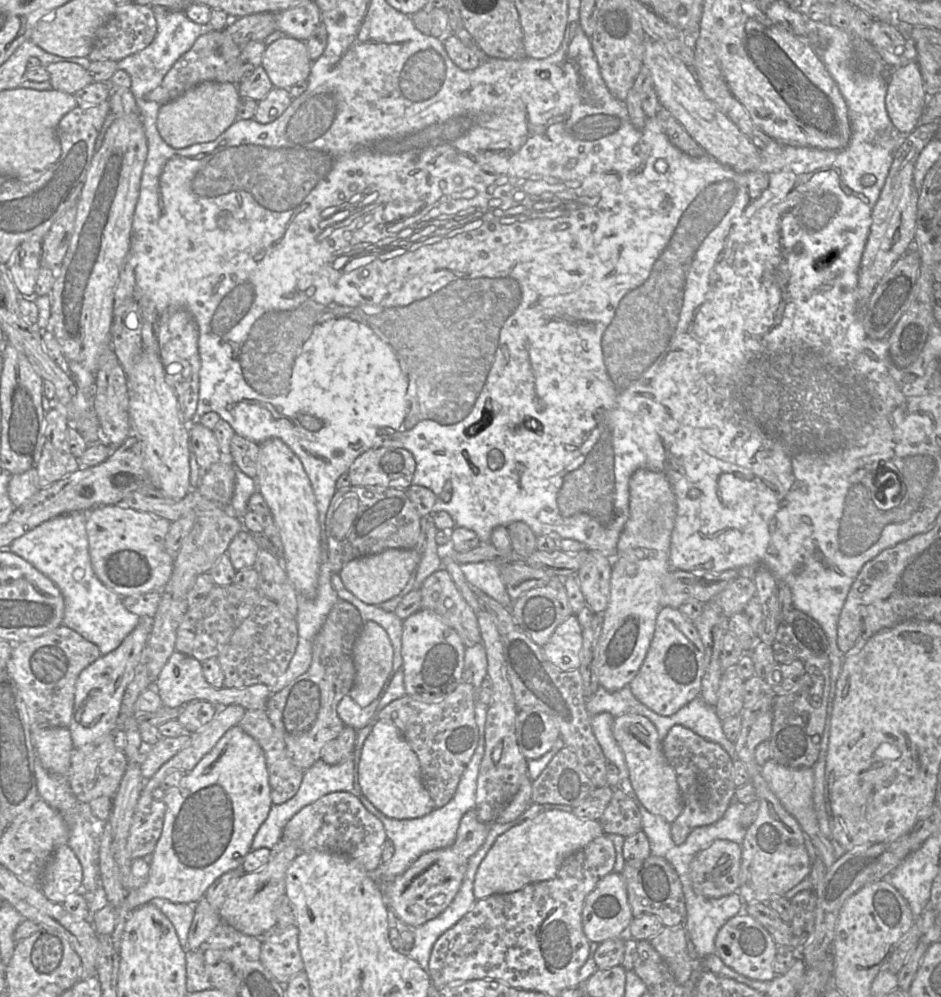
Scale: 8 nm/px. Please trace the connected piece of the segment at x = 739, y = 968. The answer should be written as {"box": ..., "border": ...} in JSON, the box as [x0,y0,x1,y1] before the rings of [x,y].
{"box":[715,911,777,981],"border":[[[744,911],[729,919],[715,938],[715,953],[723,963],[737,973],[758,981],[771,981],[776,976],[773,971],[776,949],[777,944],[770,933]]]}

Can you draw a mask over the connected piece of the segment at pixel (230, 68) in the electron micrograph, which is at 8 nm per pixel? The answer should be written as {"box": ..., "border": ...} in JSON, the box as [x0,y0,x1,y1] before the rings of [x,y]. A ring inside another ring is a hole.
{"box":[144,27,240,105],"border":[[[208,27],[197,38],[192,48],[174,63],[164,76],[161,84],[150,93],[145,94],[144,99],[162,105],[203,82],[235,83],[235,66],[240,52],[240,48],[230,38],[227,38],[222,30],[216,31]]]}

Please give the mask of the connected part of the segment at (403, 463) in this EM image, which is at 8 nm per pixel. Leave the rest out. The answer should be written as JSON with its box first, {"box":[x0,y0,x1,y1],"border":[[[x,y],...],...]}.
{"box":[347,447,416,490],"border":[[[378,447],[359,455],[347,474],[353,486],[407,490],[413,485],[416,463],[403,448]]]}

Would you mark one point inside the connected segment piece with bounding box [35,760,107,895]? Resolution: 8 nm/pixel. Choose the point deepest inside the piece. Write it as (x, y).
(84, 829)

